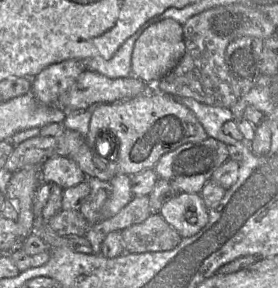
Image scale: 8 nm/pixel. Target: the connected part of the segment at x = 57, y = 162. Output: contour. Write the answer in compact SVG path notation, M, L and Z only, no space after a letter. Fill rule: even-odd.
M54 156L41 164L42 181L53 182L62 189L76 186L86 175L70 157Z

